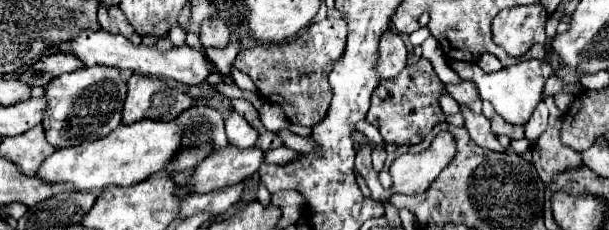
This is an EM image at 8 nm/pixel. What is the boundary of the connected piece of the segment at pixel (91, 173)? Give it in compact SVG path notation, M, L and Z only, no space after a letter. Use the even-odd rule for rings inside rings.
M137 120L131 126L117 126L115 132L101 140L93 140L81 146L69 146L55 150L37 170L37 178L47 184L75 184L75 190L97 192L109 184L133 186L147 176L159 172L177 152L181 144L181 128L175 122Z

